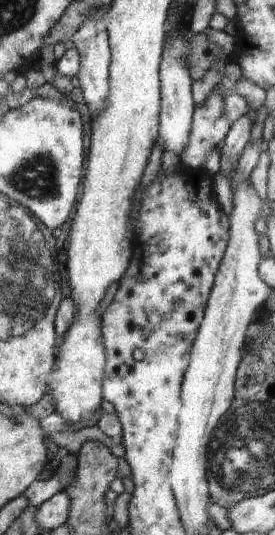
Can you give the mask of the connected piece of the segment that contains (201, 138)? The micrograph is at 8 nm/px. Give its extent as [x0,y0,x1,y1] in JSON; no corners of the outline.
[180,89,230,167]

